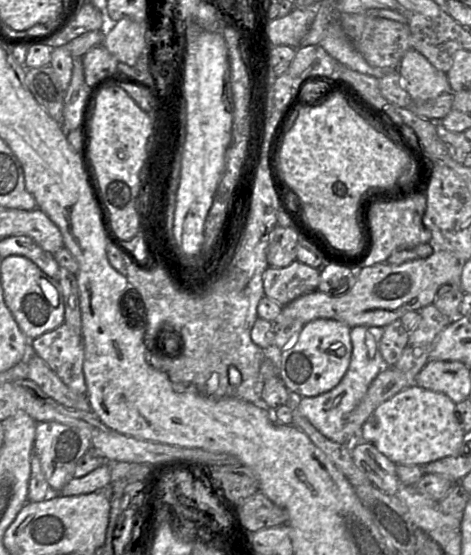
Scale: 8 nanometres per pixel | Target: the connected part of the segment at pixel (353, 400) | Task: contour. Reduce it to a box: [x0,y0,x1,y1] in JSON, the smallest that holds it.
[297,326,387,444]

